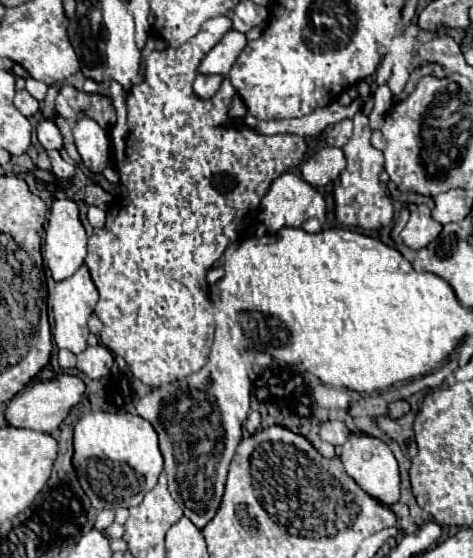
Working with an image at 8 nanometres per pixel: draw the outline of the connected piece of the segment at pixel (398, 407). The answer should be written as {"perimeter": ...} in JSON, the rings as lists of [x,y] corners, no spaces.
{"perimeter":[[[397,400],[397,402],[391,402],[389,404],[389,410],[387,410],[387,416],[389,418],[393,418],[393,420],[399,420],[399,418],[403,418],[405,414],[409,414],[409,404],[405,402],[405,400]]]}

